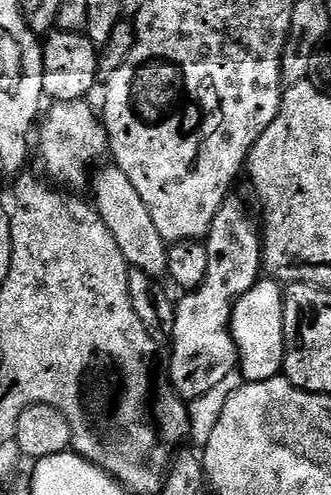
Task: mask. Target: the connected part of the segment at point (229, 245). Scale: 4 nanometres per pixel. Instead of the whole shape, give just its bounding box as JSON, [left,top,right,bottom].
[167,194,263,402]

